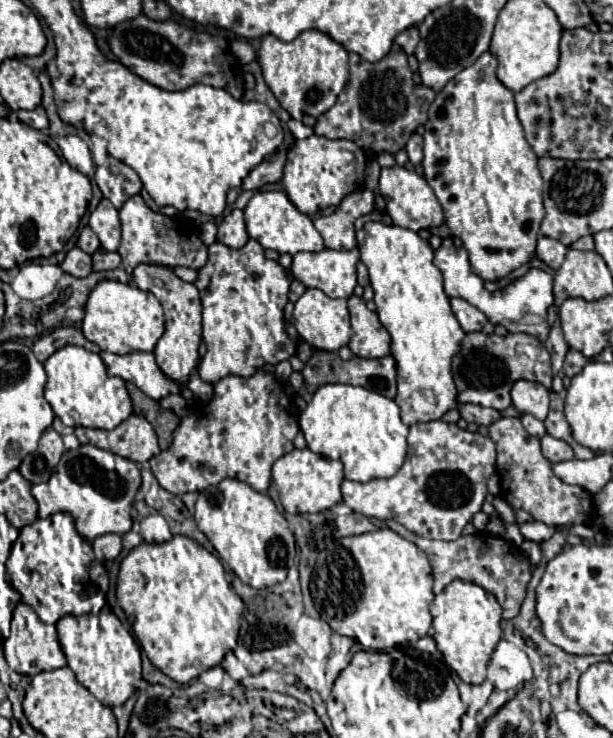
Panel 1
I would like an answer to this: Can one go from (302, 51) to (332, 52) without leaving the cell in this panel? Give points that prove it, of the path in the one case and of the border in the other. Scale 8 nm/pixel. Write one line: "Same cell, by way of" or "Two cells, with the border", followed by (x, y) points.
Same cell, by way of (314, 42), (333, 51)

